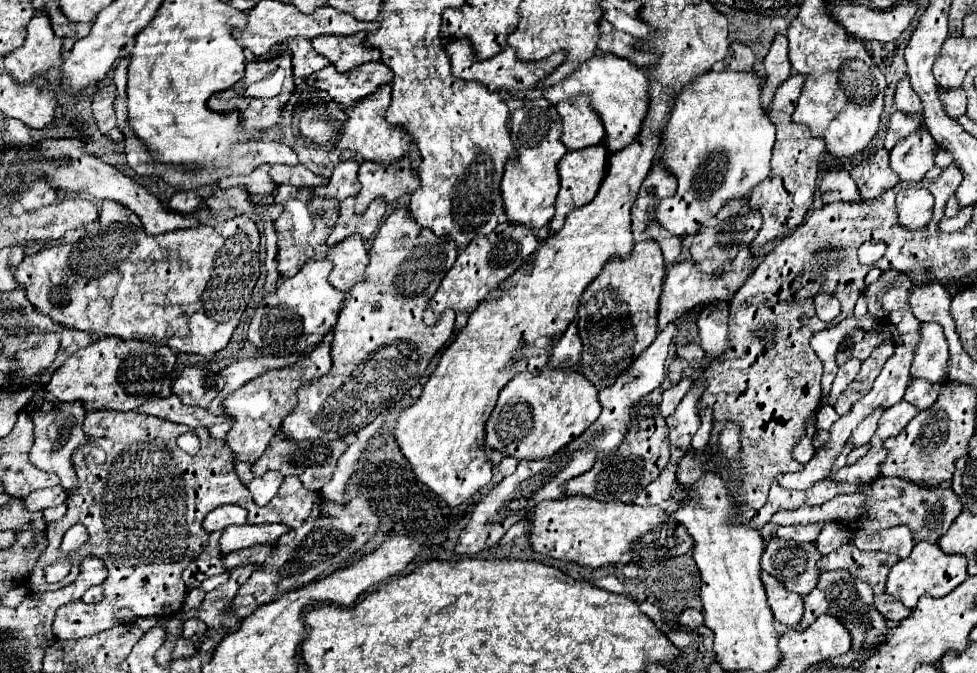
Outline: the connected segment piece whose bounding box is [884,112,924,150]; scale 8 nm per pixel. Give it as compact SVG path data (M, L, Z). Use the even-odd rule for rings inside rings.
M894 112L890 116L890 128L888 128L888 134L884 138L884 148L890 150L894 148L894 144L898 140L902 140L904 136L908 136L910 132L914 132L916 128L920 128L924 124L922 116L910 116L906 112Z

